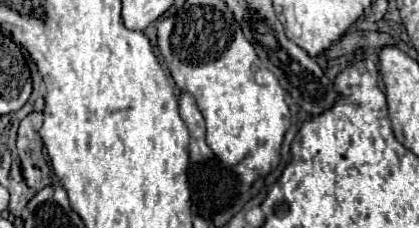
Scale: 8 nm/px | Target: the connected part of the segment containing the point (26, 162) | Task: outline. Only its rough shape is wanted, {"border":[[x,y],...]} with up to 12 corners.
{"border":[[29,113],[17,135],[21,171],[33,191],[51,185],[43,157],[41,113]]}

